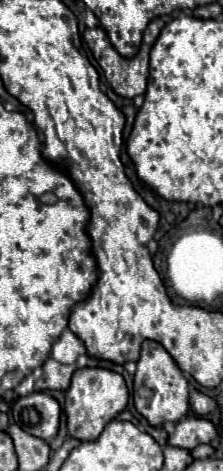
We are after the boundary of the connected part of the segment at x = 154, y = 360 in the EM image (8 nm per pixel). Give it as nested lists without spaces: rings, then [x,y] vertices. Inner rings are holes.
[[[148,339],[142,343],[142,351],[140,351],[140,357],[136,361],[132,395],[134,395],[134,405],[136,405],[138,413],[144,415],[150,425],[162,425],[166,421],[174,421],[176,423],[190,409],[186,377],[182,375],[180,367],[170,357],[170,353],[160,343],[148,341]]]

